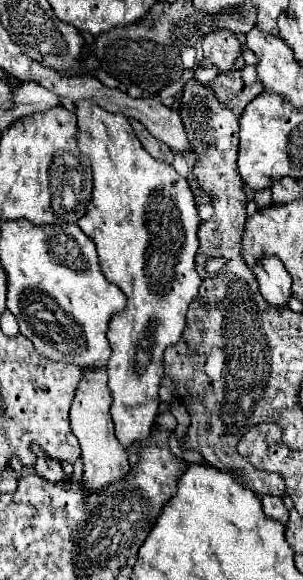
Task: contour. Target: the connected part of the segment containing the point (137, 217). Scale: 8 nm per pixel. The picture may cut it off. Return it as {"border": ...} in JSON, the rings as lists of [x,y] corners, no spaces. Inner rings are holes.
{"border":[[[92,100],[78,102],[78,148],[88,154],[94,170],[94,192],[86,214],[78,220],[78,226],[90,236],[98,250],[98,260],[106,278],[116,284],[128,298],[126,310],[118,312],[110,320],[108,340],[112,346],[112,358],[108,364],[108,388],[112,392],[110,414],[116,424],[116,438],[128,450],[132,444],[148,440],[156,426],[158,416],[158,388],[164,378],[164,350],[180,340],[186,326],[188,304],[198,296],[200,276],[194,268],[194,256],[198,250],[198,206],[196,198],[172,164],[154,160],[136,138],[130,122],[122,114],[102,110]]]}

